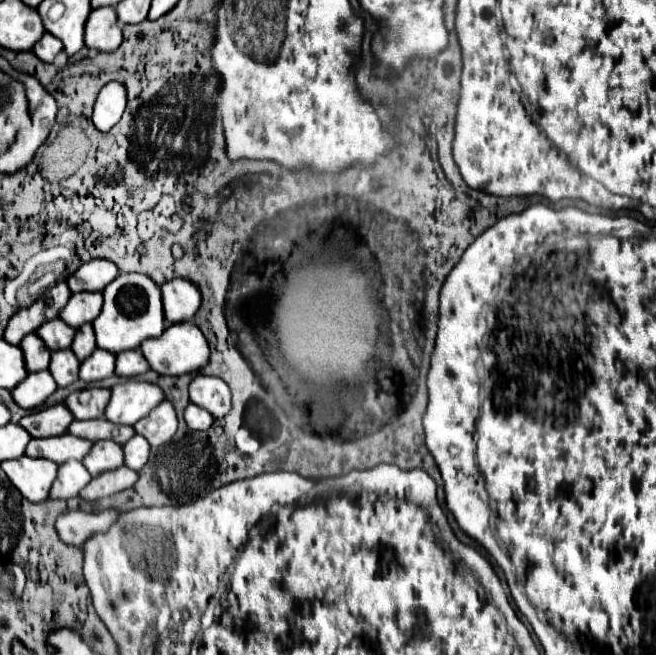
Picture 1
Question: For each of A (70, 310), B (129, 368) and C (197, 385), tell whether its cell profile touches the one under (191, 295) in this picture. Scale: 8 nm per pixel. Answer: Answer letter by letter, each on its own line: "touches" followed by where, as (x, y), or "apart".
A: apart
B: apart
C: apart

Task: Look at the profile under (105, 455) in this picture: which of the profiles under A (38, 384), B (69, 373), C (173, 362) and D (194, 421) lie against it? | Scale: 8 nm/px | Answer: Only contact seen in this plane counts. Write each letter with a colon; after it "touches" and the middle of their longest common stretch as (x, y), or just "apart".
A: apart
B: apart
C: apart
D: apart

